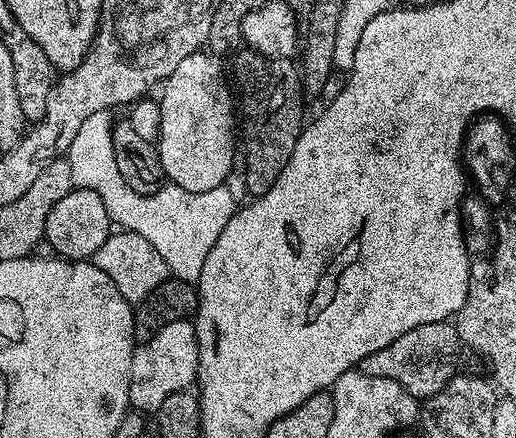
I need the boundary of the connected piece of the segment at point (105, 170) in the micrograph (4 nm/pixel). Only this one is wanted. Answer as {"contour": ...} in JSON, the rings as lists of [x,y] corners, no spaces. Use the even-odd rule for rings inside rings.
{"contour":[[[103,109],[90,115],[90,119],[86,119],[82,127],[78,127],[78,135],[74,135],[74,143],[70,143],[66,154],[73,186],[94,191],[94,195],[98,195],[98,199],[106,203],[106,211],[113,226],[142,235],[142,239],[146,239],[146,243],[150,243],[150,247],[154,247],[154,251],[162,255],[169,274],[175,280],[199,282],[206,255],[210,255],[210,247],[218,243],[222,227],[230,223],[238,208],[237,202],[220,201],[217,205],[191,205],[188,201],[156,201],[160,199],[135,193],[126,183],[126,179],[122,179],[122,171],[118,171],[118,163],[114,159],[112,116],[109,110]]]}

